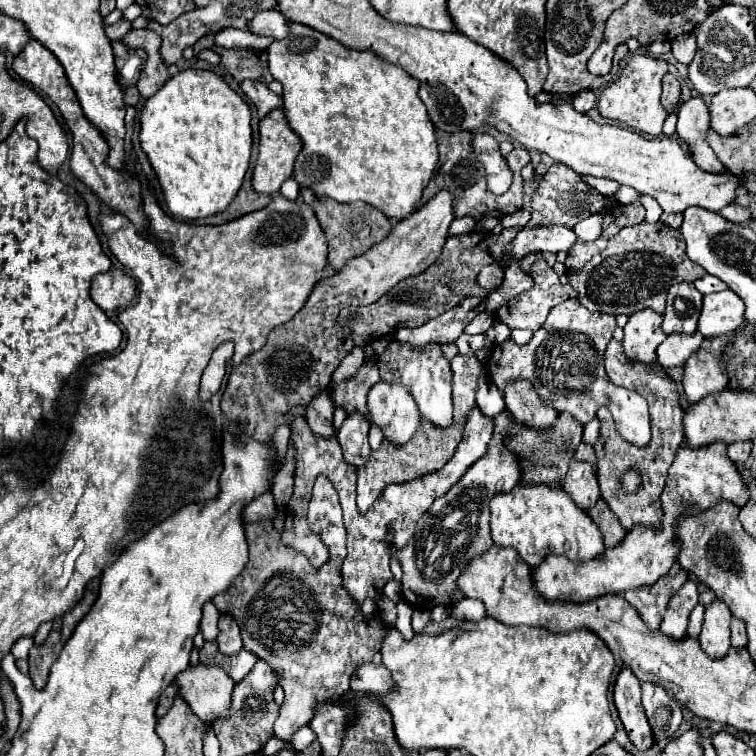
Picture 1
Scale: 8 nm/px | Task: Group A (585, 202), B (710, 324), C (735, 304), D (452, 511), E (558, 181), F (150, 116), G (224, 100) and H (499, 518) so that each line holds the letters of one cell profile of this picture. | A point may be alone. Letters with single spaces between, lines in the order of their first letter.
A E
B C
D
F G
H

